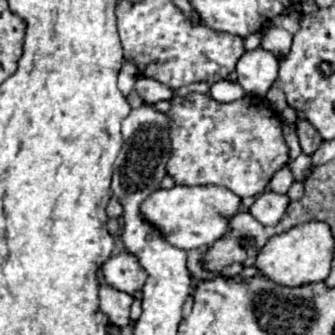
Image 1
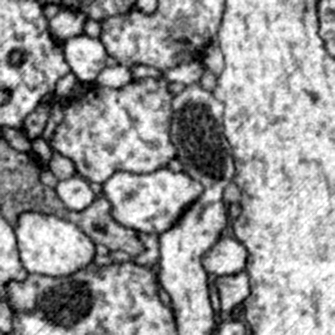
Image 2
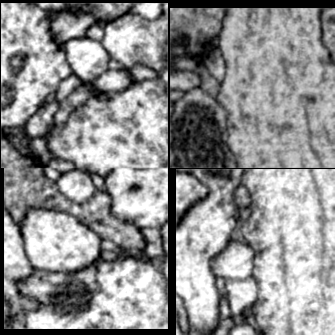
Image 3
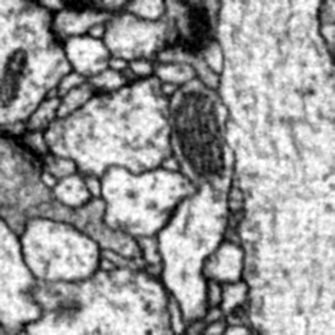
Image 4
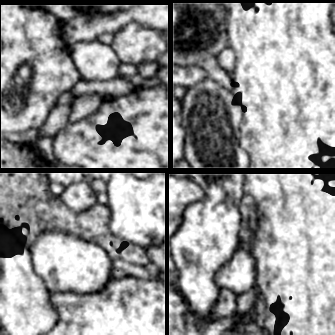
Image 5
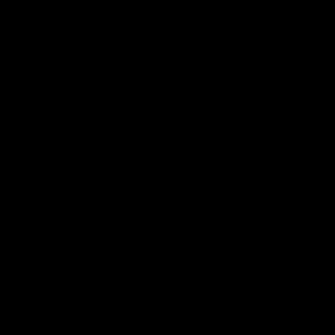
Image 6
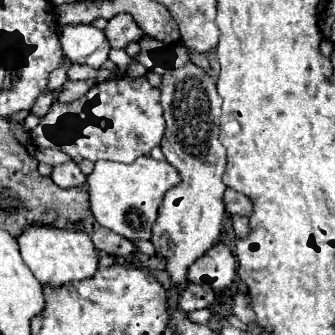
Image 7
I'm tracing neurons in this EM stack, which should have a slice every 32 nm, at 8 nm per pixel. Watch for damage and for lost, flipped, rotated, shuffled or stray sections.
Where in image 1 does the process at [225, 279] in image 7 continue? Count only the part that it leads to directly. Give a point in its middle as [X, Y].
[121, 272]

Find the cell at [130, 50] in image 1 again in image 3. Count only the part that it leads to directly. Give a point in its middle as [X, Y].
[193, 20]

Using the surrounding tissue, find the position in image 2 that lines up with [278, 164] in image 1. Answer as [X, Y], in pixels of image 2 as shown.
[66, 150]

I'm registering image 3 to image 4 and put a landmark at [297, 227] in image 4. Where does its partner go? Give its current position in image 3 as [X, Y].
[305, 228]

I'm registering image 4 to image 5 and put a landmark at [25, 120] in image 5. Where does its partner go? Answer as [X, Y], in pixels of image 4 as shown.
[16, 112]

